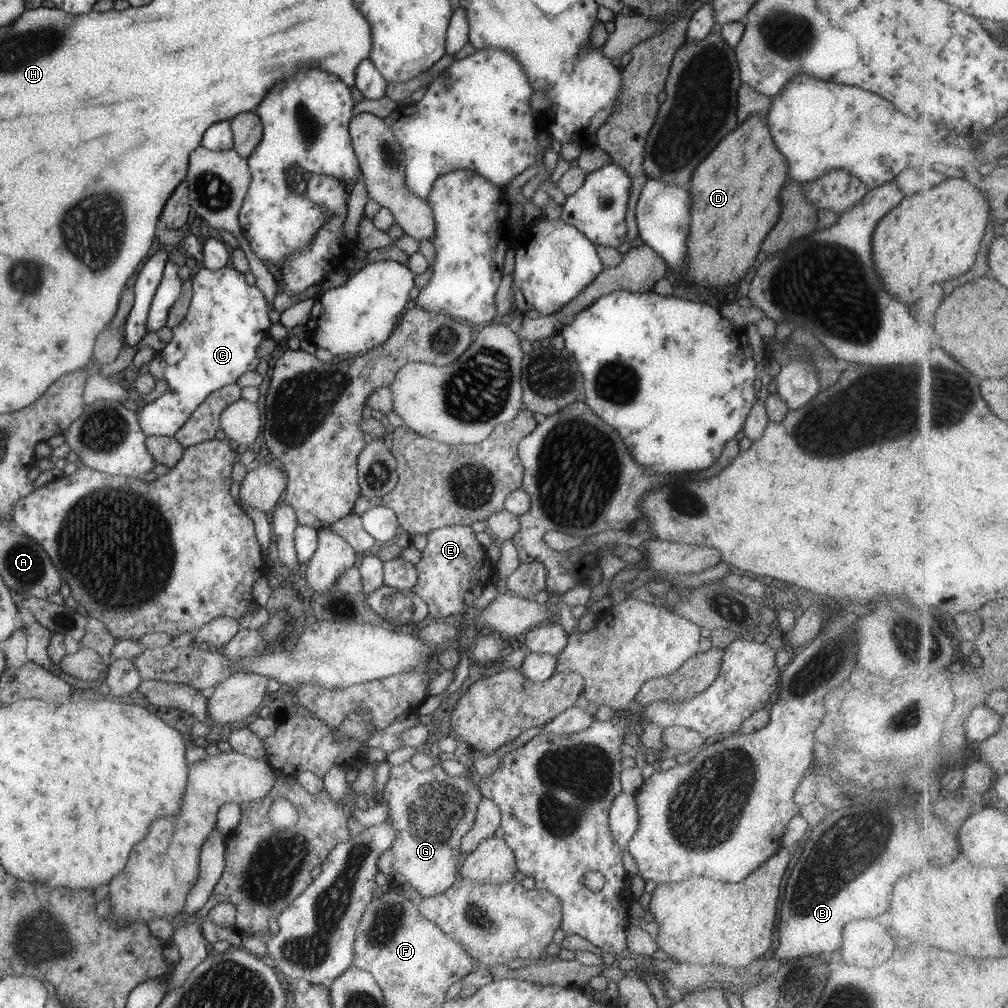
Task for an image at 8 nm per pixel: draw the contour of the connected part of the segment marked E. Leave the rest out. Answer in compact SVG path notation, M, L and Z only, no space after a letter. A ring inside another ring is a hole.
M450 525L433 530L427 535L428 543L417 563L417 581L411 588L428 606L436 620L459 620L468 612L464 594L474 586L486 586L497 571L487 551L476 539L472 527Z

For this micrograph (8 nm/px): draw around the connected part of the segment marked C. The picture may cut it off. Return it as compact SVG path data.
M227 265L218 270L199 267L194 272L192 280L193 295L187 315L172 329L173 336L170 342L161 351L156 352L148 363L149 372L156 380L166 380L168 392L137 410L141 429L147 435L174 437L190 418L192 412L212 392L236 382L242 374L255 370L261 359L258 356L259 344L269 336L270 305L256 285L248 284L244 273L228 268Z

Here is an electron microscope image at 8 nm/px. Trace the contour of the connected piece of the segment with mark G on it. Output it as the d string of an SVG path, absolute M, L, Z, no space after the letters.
M410 761L392 765L379 799L388 803L387 823L393 825L397 835L392 846L379 856L378 870L395 886L408 884L408 888L416 888L423 898L444 894L454 884L461 842L474 824L482 798L470 779L449 776L439 762L422 771Z

